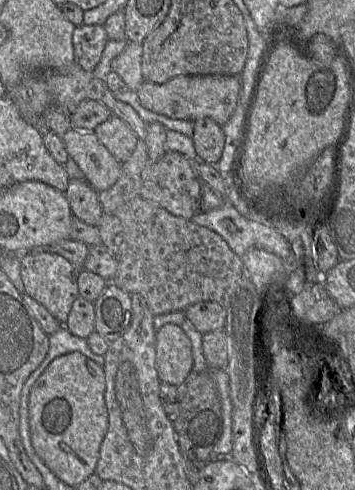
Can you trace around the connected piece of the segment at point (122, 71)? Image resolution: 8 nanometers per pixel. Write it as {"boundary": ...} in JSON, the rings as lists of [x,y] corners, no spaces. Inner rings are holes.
{"boundary":[[[128,42],[126,48],[111,62],[112,71],[133,91],[144,82],[141,71],[142,53],[142,43]]]}

